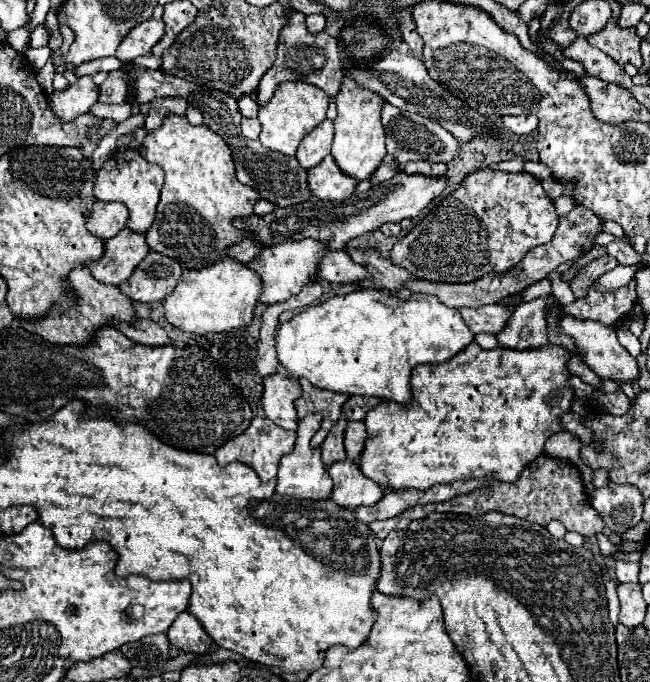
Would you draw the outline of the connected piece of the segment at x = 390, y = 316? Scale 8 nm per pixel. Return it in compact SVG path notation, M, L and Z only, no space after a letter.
M363 288L345 296L329 298L323 304L311 304L289 322L279 324L277 358L289 376L307 378L315 388L345 392L349 396L377 396L381 400L395 400L407 404L411 400L409 376L417 364L447 362L459 350L473 342L473 334L461 320L459 310L453 310L429 294L415 294L411 300L399 300L377 288Z

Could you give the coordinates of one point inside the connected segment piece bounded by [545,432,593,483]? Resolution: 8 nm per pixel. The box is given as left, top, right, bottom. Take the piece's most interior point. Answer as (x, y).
(563, 445)

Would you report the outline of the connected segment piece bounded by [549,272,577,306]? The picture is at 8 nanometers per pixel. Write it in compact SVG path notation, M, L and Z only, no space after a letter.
M553 272L549 278L551 278L551 282L553 282L553 292L551 292L551 294L555 294L555 298L559 300L561 306L569 306L571 302L577 300L577 298L573 296L569 284L565 284L565 282L561 280L561 274L559 274L559 272Z

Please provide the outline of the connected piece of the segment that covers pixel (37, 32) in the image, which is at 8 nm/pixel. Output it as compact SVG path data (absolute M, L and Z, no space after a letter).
M39 24L39 26L33 30L29 44L31 44L31 48L41 48L41 46L47 46L47 42L49 42L49 32L45 30L43 24Z

